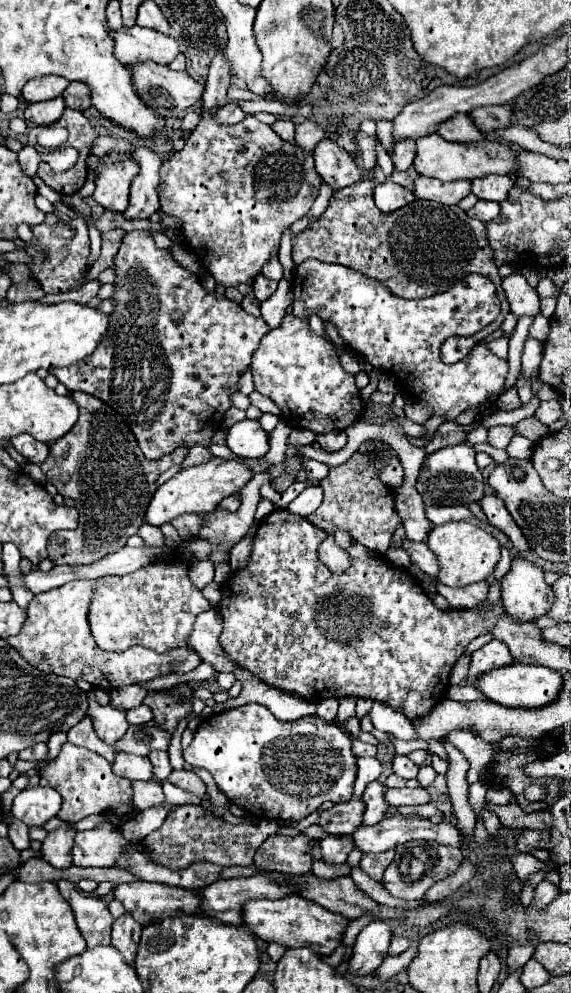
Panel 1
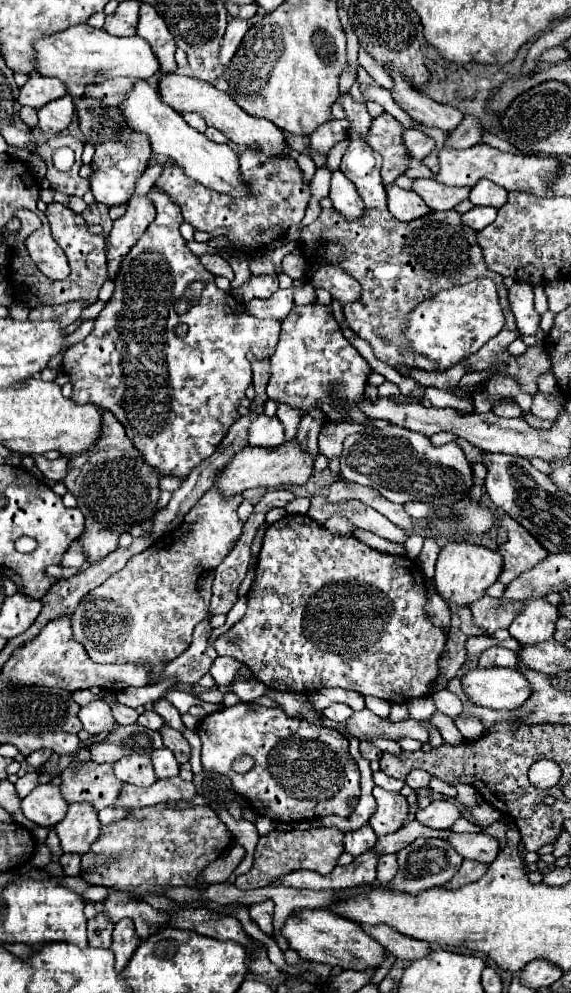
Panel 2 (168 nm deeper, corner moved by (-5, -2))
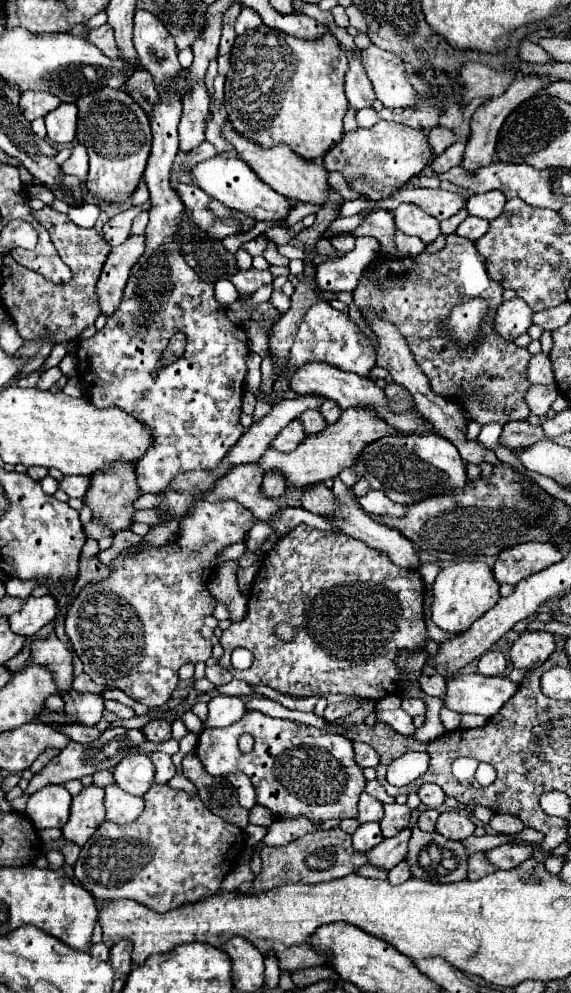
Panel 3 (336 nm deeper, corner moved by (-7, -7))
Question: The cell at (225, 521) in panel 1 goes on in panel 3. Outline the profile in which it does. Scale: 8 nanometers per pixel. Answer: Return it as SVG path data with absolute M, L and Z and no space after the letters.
M201 501L185 517L185 521L181 521L179 539L175 543L161 547L141 547L139 543L137 553L131 555L129 549L123 549L109 563L111 573L97 583L85 585L67 609L65 633L71 639L75 653L83 661L85 673L95 683L121 689L131 699L147 705L149 709L165 705L179 683L179 667L185 663L205 663L211 657L213 645L201 635L201 627L203 619L215 611L217 601L211 597L207 581L211 571L217 567L217 555L227 545L243 541L253 525L253 513L241 507L237 501Z

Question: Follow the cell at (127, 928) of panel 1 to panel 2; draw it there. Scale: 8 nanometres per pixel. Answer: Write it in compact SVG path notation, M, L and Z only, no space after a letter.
M123 918L121 922L115 924L113 944L111 944L111 950L115 952L115 970L119 970L119 972L125 970L127 962L131 960L131 956L139 944L141 944L141 938L137 936L131 918Z

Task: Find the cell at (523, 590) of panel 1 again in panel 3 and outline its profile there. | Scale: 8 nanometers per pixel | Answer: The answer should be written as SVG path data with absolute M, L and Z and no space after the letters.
M525 631L511 647L511 667L535 671L555 651L555 639L545 631Z

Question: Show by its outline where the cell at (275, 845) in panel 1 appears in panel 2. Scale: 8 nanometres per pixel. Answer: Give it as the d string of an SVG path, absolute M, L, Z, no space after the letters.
M309 828L309 830L291 830L291 832L279 832L273 830L267 836L259 838L259 844L255 848L255 862L253 868L241 876L237 876L235 886L239 890L251 890L267 886L273 878L279 878L293 870L315 870L319 874L327 874L335 868L339 854L343 852L343 832L331 828Z

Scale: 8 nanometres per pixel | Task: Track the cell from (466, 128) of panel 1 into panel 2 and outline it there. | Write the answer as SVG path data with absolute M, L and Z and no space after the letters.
M393 70L391 76L395 82L393 98L413 120L417 120L425 126L431 126L431 128L439 128L445 134L453 132L461 124L461 120L463 120L461 110L433 102L427 94L421 94L415 88L411 88L409 82L397 70Z

